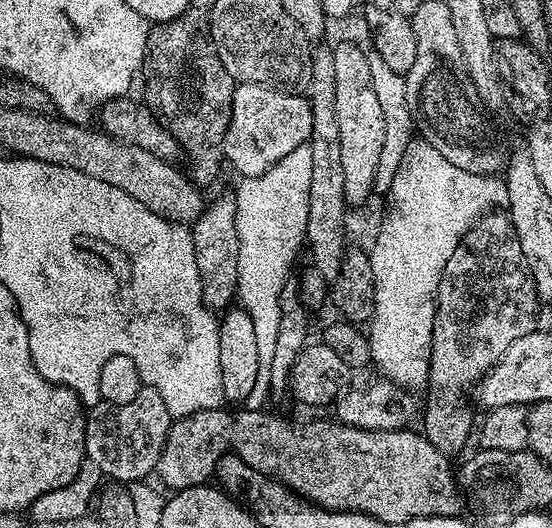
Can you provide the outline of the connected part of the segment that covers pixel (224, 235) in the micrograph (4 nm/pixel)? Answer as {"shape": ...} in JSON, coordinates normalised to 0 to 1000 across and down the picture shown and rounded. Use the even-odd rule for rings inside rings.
{"shape":[[[422,367],[393,371],[386,381],[370,388],[368,400],[346,426],[350,456],[353,458],[353,496],[361,504],[364,528],[364,555],[371,578],[382,587],[408,587],[424,574],[429,557],[431,494],[433,494],[433,445],[428,436],[428,375]]]}

